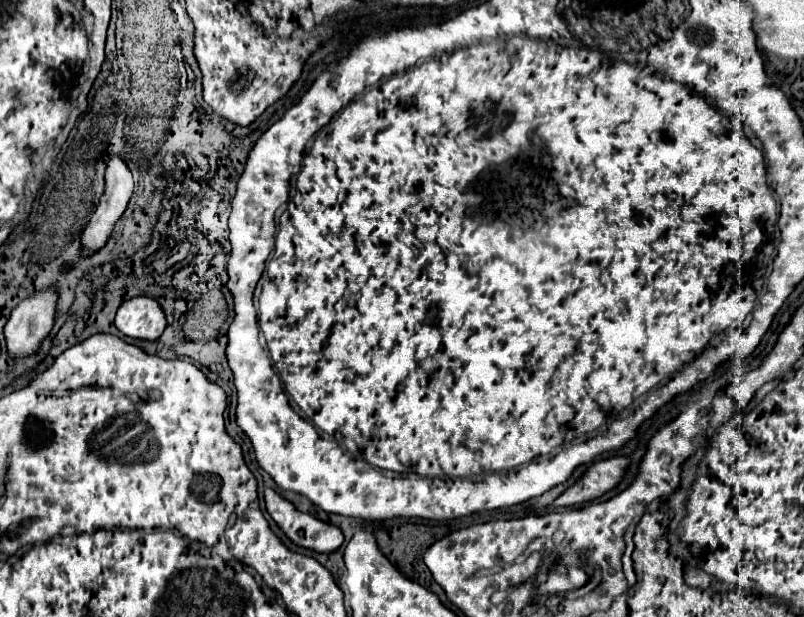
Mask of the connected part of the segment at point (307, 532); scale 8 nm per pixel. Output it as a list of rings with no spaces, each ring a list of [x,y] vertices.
[[[271,488],[265,490],[265,506],[279,528],[303,548],[315,552],[333,552],[343,544],[343,532],[337,526],[299,512],[289,500],[281,498]]]

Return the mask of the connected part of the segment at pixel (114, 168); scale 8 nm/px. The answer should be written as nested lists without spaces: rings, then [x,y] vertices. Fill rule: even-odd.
[[[117,156],[111,158],[111,162],[107,166],[105,182],[107,182],[105,194],[101,196],[97,212],[93,214],[93,218],[87,224],[87,228],[83,232],[83,238],[81,238],[83,254],[95,252],[107,242],[107,238],[113,230],[113,224],[125,212],[127,202],[129,202],[131,192],[133,192],[131,172],[125,166],[125,162]]]

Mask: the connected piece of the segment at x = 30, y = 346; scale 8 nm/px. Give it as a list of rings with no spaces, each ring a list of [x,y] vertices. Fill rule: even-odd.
[[[49,288],[23,300],[11,312],[5,326],[5,338],[11,356],[29,356],[39,348],[41,340],[53,326],[55,302],[57,294],[53,288]]]

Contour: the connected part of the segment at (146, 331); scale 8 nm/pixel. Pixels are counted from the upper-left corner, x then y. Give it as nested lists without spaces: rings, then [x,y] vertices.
[[[135,296],[119,306],[115,326],[129,338],[157,340],[163,334],[167,320],[157,300],[149,296]]]

